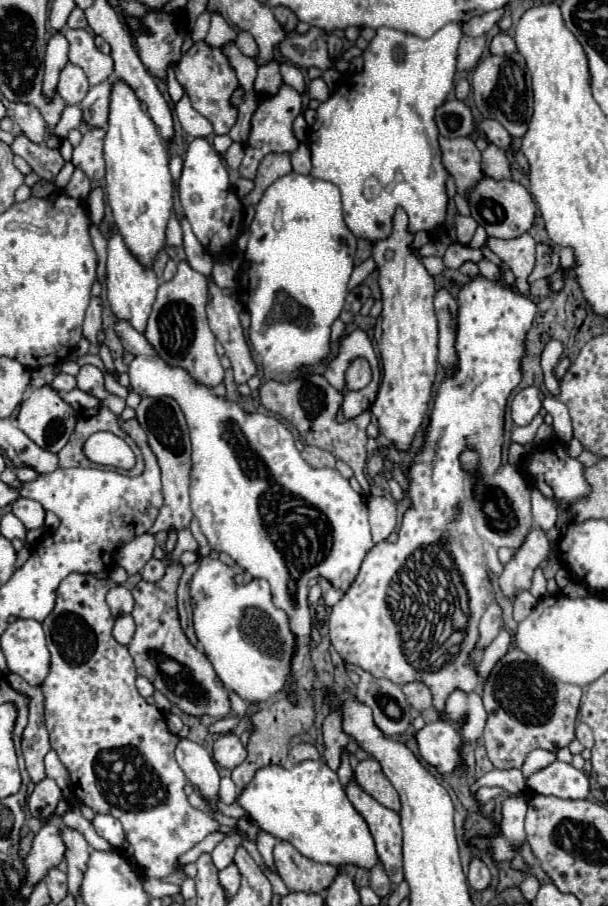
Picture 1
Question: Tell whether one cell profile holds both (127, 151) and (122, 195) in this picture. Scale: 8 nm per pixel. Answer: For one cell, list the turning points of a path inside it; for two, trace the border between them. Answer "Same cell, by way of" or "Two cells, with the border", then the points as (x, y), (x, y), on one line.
Same cell, by way of (135, 174)

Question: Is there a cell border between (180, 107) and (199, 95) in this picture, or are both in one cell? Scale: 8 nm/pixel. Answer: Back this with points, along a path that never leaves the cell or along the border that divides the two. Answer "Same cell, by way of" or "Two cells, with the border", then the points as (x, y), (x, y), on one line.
Two cells, with the border (186, 93), (191, 101), (191, 106), (201, 116), (204, 116), (211, 122), (214, 133)

